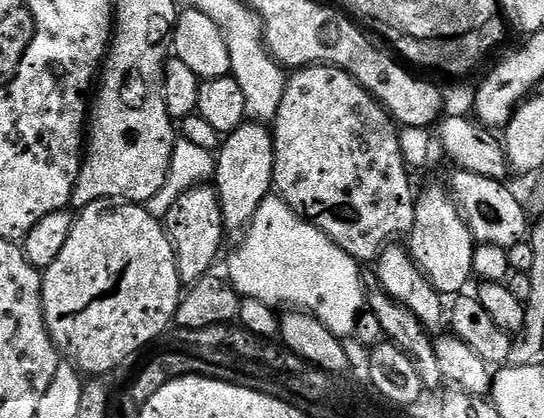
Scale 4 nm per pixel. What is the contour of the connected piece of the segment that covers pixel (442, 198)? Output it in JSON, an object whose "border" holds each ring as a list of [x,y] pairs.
{"border":[[[428,189],[417,196],[416,226],[410,234],[410,252],[437,293],[456,295],[468,280],[473,280],[472,260],[477,242],[460,207],[445,190],[444,193],[440,189]]]}

